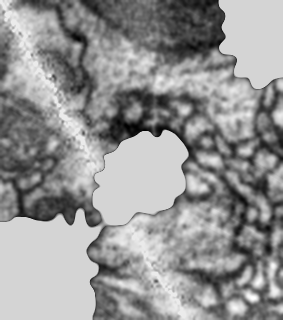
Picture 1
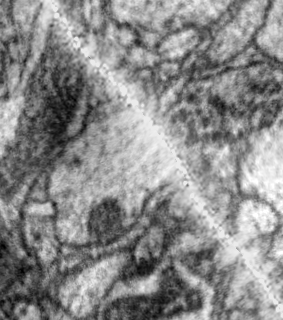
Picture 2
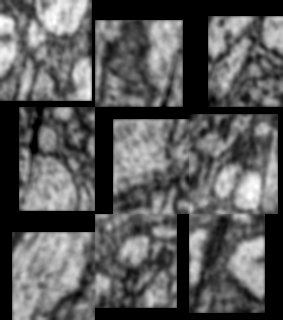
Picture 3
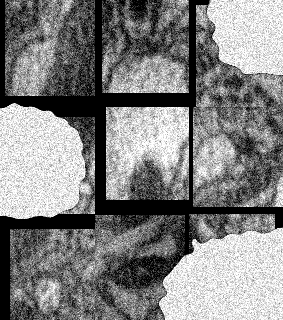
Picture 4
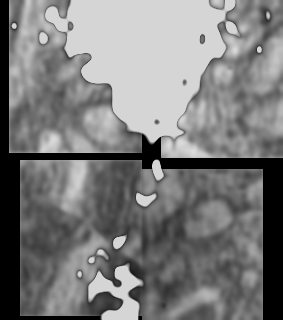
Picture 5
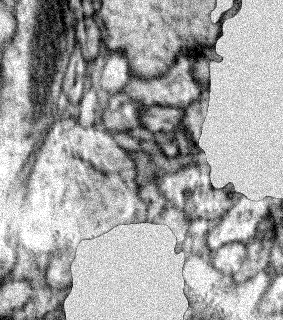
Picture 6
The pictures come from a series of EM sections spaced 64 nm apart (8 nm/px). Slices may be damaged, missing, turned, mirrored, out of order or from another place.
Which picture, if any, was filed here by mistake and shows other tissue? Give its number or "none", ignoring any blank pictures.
1

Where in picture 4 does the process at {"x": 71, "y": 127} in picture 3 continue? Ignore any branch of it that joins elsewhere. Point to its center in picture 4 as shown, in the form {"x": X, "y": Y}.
{"x": 181, "y": 51}

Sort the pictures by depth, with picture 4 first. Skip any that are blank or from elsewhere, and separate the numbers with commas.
4, 2, 5, 6, 3

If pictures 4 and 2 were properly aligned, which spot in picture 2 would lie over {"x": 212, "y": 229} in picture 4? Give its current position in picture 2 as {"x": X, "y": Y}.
{"x": 199, "y": 280}

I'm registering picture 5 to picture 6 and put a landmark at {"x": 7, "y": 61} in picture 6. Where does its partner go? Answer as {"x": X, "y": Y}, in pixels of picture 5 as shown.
{"x": 70, "y": 165}

